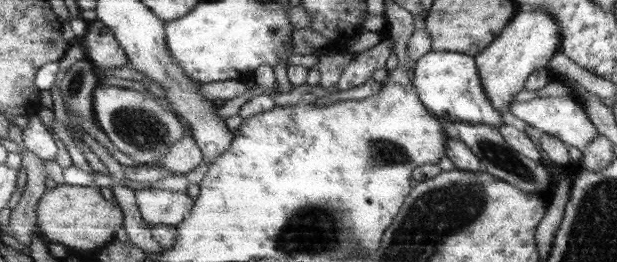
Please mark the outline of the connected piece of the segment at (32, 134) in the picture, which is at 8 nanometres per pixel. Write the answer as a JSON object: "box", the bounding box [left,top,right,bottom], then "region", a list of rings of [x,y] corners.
{"box":[20,114,58,161],"region":[[[38,114],[30,116],[29,119],[30,124],[23,129],[23,139],[20,145],[44,161],[54,161],[58,154],[56,140],[46,129]]]}

